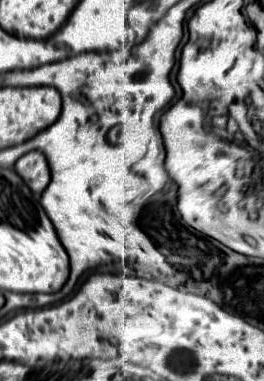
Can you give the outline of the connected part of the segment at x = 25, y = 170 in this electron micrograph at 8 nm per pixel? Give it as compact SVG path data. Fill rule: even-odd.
M30 151L22 155L16 165L16 173L28 183L28 187L34 193L42 193L46 185L50 183L50 171L48 171L48 161L42 151Z

